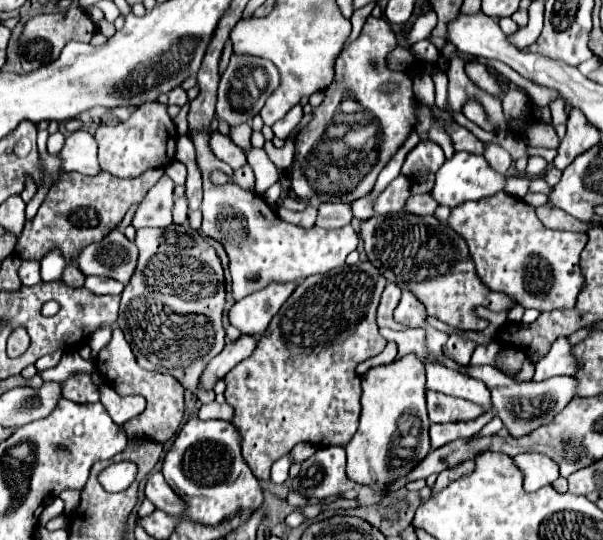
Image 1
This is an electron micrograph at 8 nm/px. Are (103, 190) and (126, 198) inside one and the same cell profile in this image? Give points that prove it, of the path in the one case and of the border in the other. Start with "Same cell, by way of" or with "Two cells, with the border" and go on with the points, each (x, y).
Same cell, by way of (115, 192)

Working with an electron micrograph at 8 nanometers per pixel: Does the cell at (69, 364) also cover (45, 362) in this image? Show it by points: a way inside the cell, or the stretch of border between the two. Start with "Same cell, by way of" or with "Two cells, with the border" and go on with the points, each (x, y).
Two cells, with the border (41, 371), (57, 366), (64, 352)

